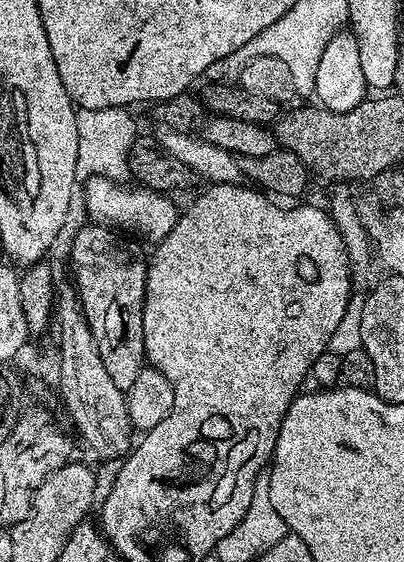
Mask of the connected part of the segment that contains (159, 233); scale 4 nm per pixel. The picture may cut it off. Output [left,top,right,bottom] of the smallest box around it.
[83,175,177,245]

